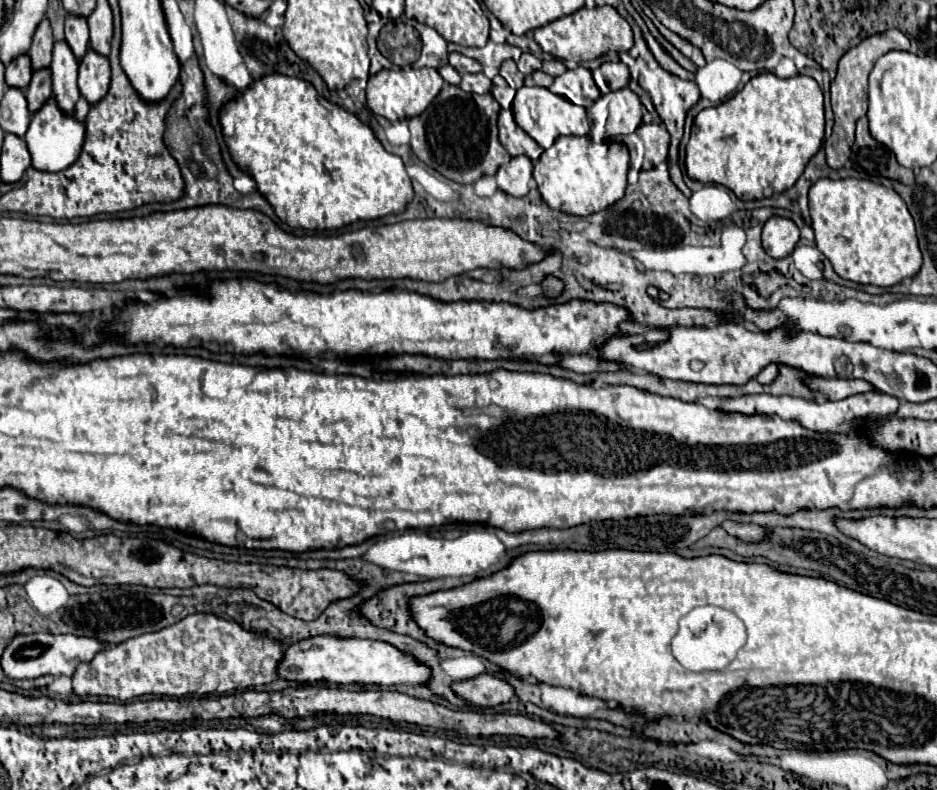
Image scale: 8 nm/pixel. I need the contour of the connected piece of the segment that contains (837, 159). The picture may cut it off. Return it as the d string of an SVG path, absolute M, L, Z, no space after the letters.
M887 30L875 36L865 38L859 42L855 48L851 48L841 60L839 60L839 70L835 80L831 82L831 106L835 114L835 126L831 138L825 140L825 154L827 154L827 164L835 170L843 168L851 154L851 146L855 142L855 122L859 116L867 114L867 76L875 64L875 60L891 50L909 50L909 38L901 30Z

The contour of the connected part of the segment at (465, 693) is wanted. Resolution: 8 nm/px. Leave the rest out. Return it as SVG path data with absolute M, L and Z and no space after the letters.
M481 674L481 676L471 678L471 680L453 682L451 690L461 700L471 702L471 704L481 706L481 708L491 708L491 706L509 702L515 696L513 688L505 680L491 676L491 674Z

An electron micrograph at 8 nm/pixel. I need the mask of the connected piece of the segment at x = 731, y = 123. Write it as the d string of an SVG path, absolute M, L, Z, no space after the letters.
M773 72L753 76L725 104L701 110L695 116L691 138L687 144L687 174L699 182L715 182L727 186L739 200L761 200L773 192L789 190L805 170L811 156L823 144L825 133L824 97L819 84L811 76L779 78Z

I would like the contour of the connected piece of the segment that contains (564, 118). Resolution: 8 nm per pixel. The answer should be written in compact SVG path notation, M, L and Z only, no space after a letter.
M519 88L517 96L512 103L513 116L515 122L541 146L541 148L549 148L559 136L563 134L573 134L573 136L585 136L589 134L589 120L585 114L585 108L569 104L569 100L565 100L563 96L557 96L553 92L549 92L547 88Z

